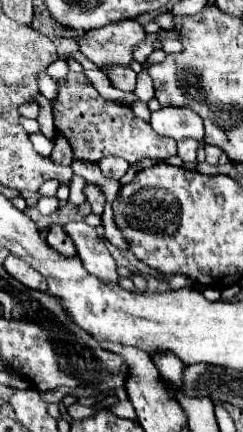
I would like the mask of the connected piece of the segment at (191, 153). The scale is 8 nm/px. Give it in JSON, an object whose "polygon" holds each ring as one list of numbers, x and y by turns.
{"polygon":[[180,140,178,142,178,158,182,162,196,162,196,150,198,150,200,142,196,140]]}

